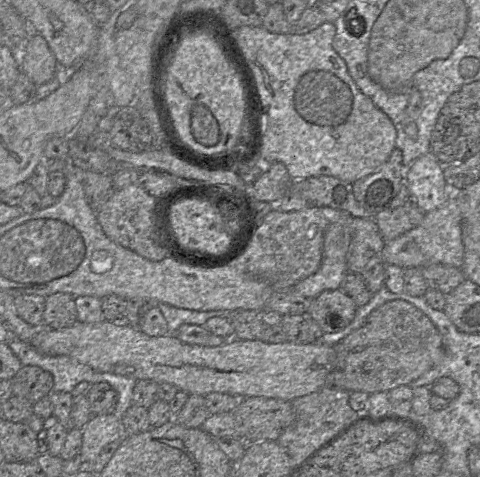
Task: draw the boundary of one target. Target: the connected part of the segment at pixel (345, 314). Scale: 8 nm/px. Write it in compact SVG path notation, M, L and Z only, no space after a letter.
M341 289L325 290L311 299L308 313L323 333L336 333L348 326L355 317L357 306L352 297Z

